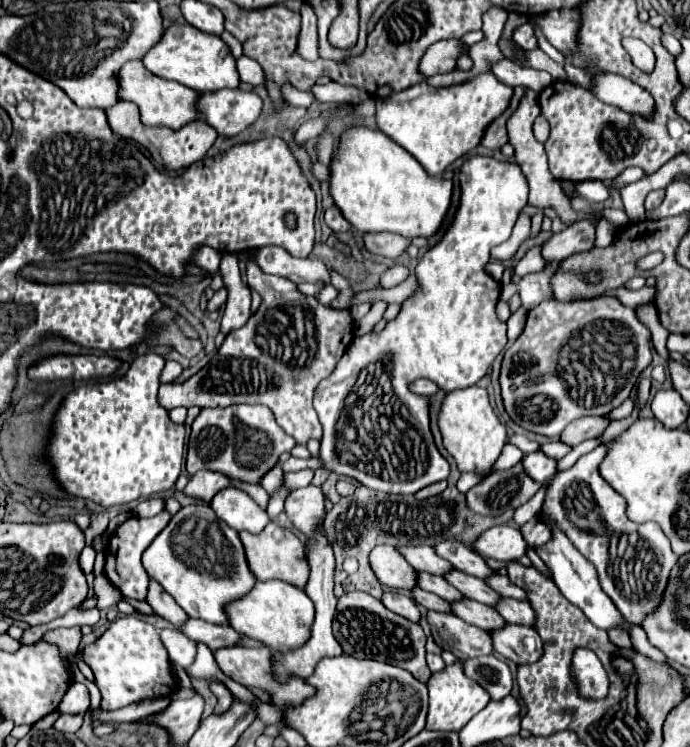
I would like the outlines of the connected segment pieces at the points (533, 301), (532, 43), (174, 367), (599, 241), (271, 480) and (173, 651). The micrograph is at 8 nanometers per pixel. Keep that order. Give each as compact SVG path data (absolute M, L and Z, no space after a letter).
M547 263L547 267L539 273L531 273L531 275L525 275L519 283L510 283L501 287L500 299L504 301L505 297L512 296L513 293L520 295L521 301L523 301L523 307L527 311L531 311L535 305L539 305L541 301L549 299L551 297L551 277L555 275L555 269L559 267L559 263Z
M525 23L525 25L519 25L519 27L513 31L513 41L515 41L519 47L527 49L527 51L531 51L531 49L537 49L537 39L535 39L533 27L531 27L529 23Z
M167 361L167 365L161 371L161 383L169 383L169 377L179 377L183 373L181 363L177 361Z
M599 219L595 233L595 247L607 247L613 241L613 237L615 237L615 229L605 219Z
M275 465L273 469L269 469L263 477L261 477L261 487L267 491L267 493L273 493L275 489L281 487L281 481L283 481L283 469L281 465Z
M163 629L160 631L160 639L169 653L169 659L183 669L187 669L195 659L195 641L185 637L183 633L175 629Z

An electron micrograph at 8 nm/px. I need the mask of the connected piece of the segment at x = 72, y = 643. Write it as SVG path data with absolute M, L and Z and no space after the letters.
M71 627L71 629L57 629L57 631L49 631L43 637L47 643L53 643L61 649L63 655L73 655L79 649L79 641L81 641L81 627Z

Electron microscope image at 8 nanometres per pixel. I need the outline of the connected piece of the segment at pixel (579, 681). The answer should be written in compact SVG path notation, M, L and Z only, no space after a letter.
M575 649L569 669L581 697L595 701L607 697L609 677L603 663L591 649Z

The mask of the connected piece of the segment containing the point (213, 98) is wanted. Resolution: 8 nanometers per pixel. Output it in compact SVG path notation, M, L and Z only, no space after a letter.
M223 89L217 93L199 93L197 111L215 127L219 135L233 137L245 131L261 113L261 99L255 93L239 89Z

